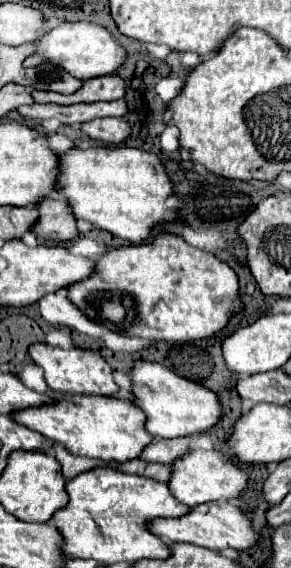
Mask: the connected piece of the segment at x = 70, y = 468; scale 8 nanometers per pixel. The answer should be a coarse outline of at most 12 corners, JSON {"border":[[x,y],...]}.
{"border":[[62,444],[50,454],[66,480],[104,466],[104,462],[70,454]]}

